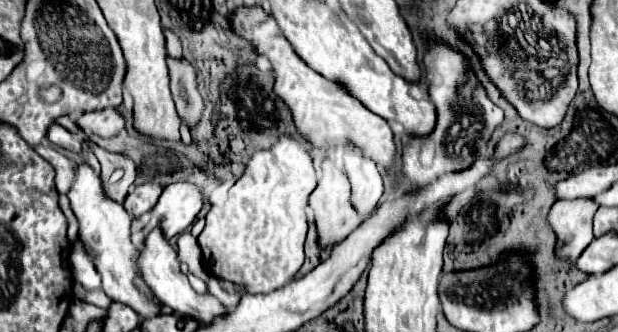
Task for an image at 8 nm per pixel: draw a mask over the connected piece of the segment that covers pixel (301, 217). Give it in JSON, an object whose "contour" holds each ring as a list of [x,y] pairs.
{"contour":[[[278,134],[276,144],[272,144],[270,150],[254,152],[240,180],[228,190],[226,200],[208,210],[206,226],[198,236],[198,242],[202,248],[202,264],[212,276],[244,284],[250,294],[268,294],[294,280],[294,274],[304,264],[304,240],[308,232],[306,208],[308,196],[316,186],[316,172],[308,150],[310,144],[302,134]]]}

